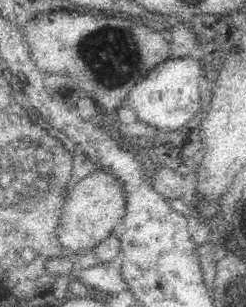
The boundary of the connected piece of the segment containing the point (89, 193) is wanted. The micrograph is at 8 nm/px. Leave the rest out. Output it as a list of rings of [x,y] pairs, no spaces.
[[[97,168],[88,176],[80,179],[68,193],[58,221],[58,242],[75,257],[92,251],[98,243],[106,240],[112,231],[119,231],[122,228],[125,203],[123,183],[107,169]]]

